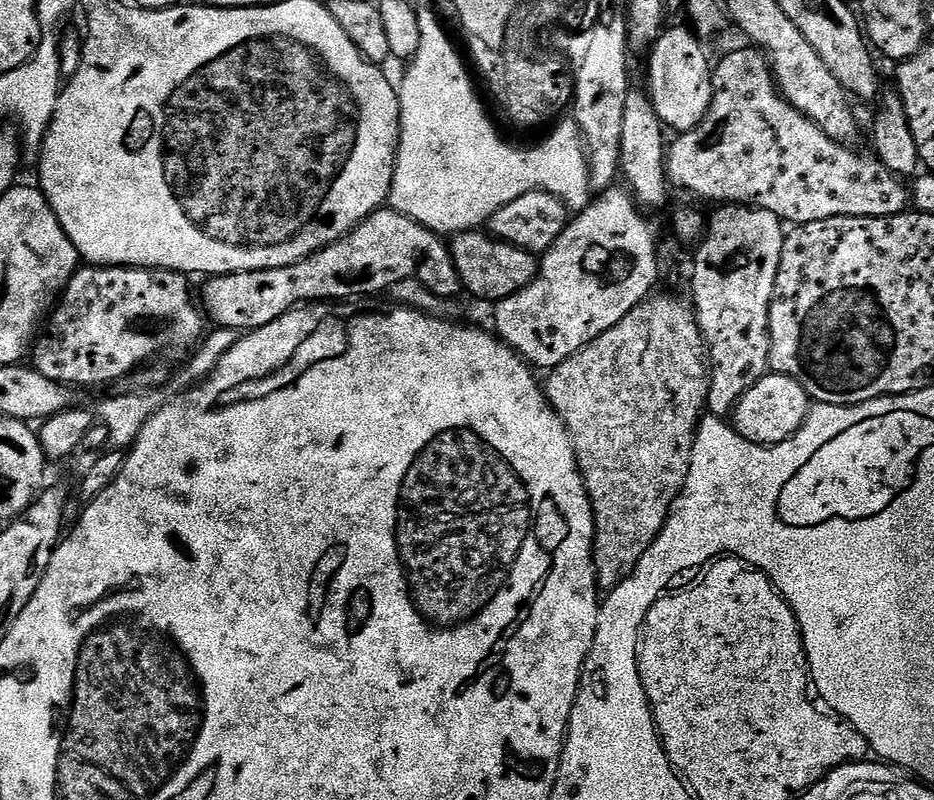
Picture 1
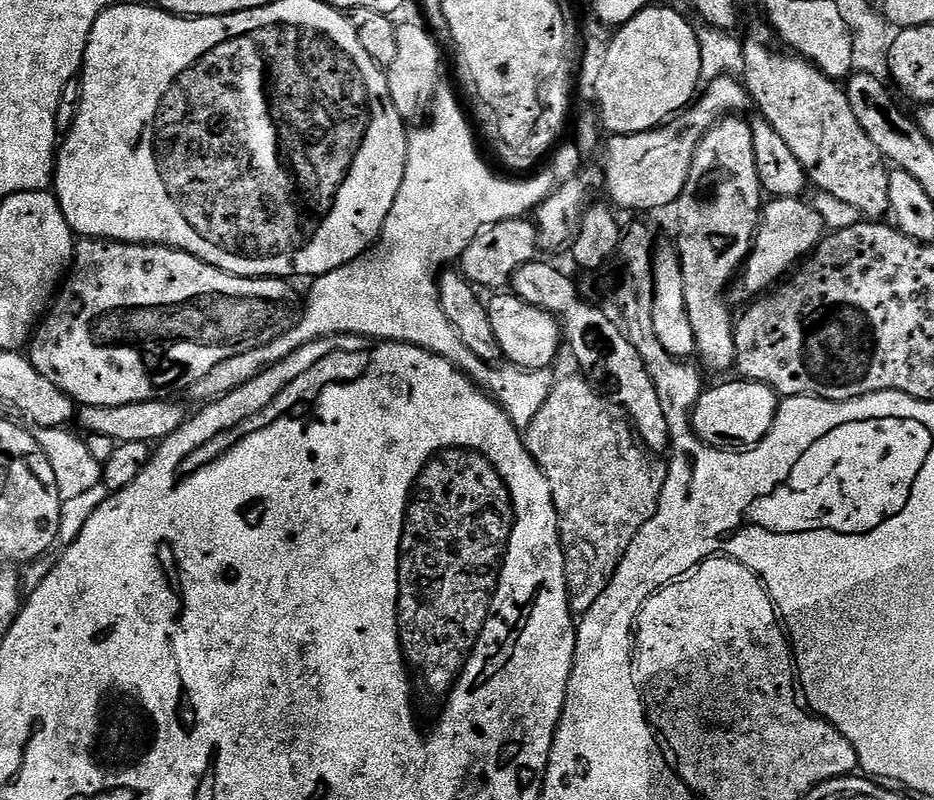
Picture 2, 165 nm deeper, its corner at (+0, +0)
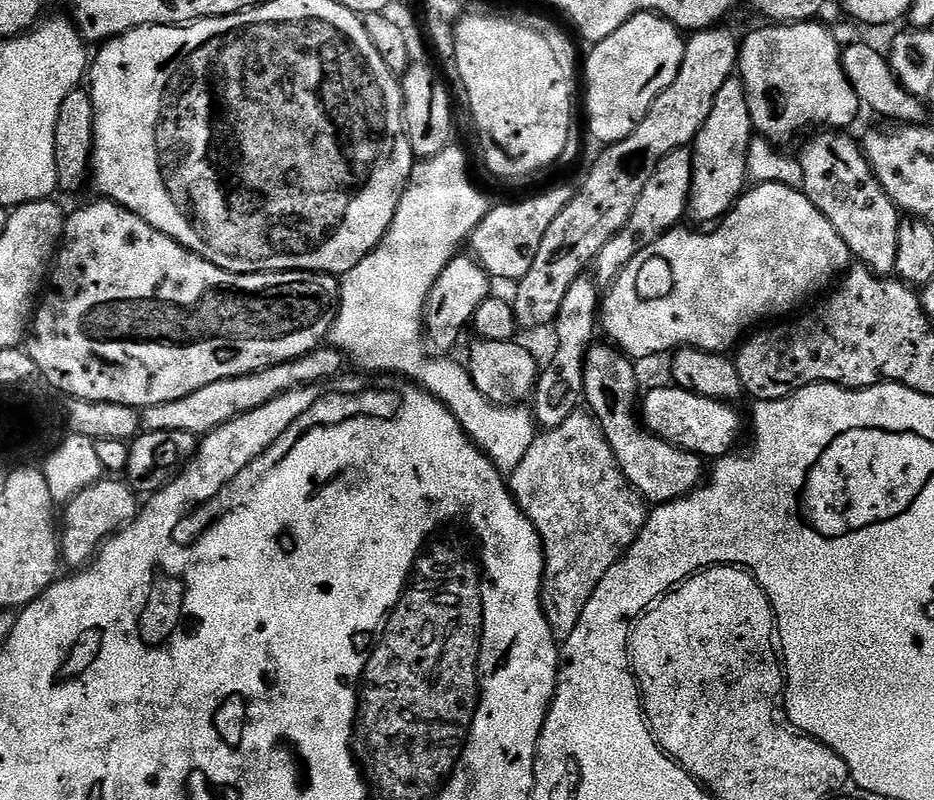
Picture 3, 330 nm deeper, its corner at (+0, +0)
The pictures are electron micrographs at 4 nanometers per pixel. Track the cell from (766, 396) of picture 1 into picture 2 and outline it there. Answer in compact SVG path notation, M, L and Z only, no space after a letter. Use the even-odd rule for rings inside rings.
M735 378L729 384L705 387L692 411L692 429L698 439L712 448L743 450L762 443L774 426L778 407L776 391L768 384Z

